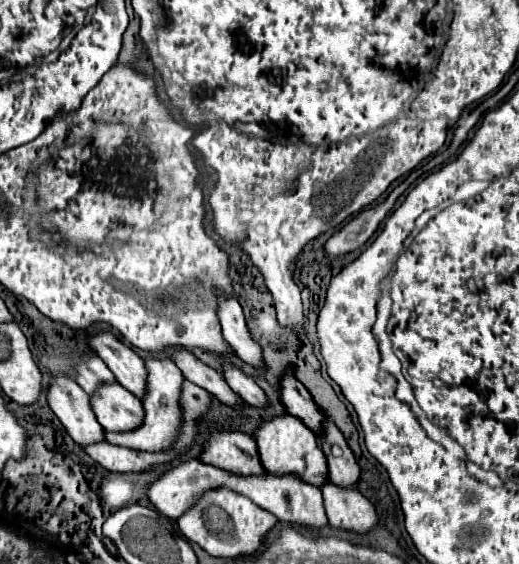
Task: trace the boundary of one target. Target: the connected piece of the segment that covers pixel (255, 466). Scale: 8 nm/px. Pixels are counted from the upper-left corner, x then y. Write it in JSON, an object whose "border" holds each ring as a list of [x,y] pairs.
{"border":[[[213,431],[203,463],[243,477],[265,475],[253,437],[237,431]]]}

